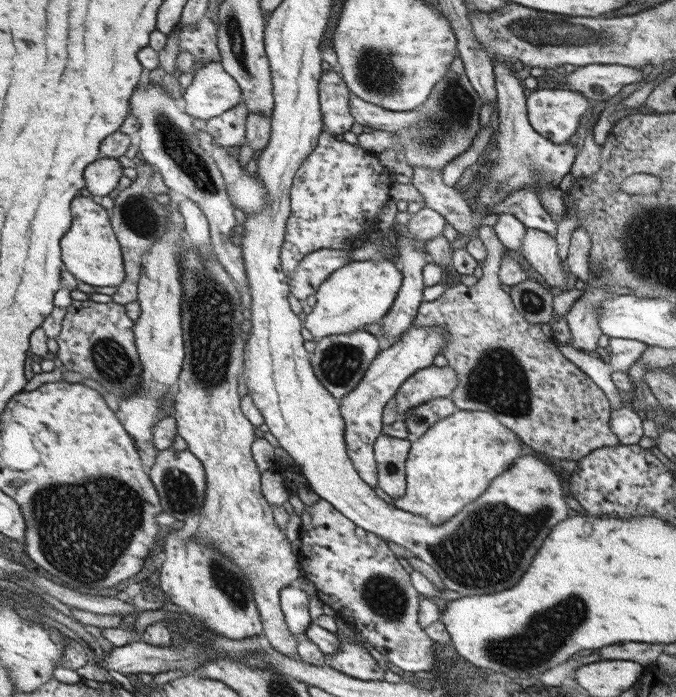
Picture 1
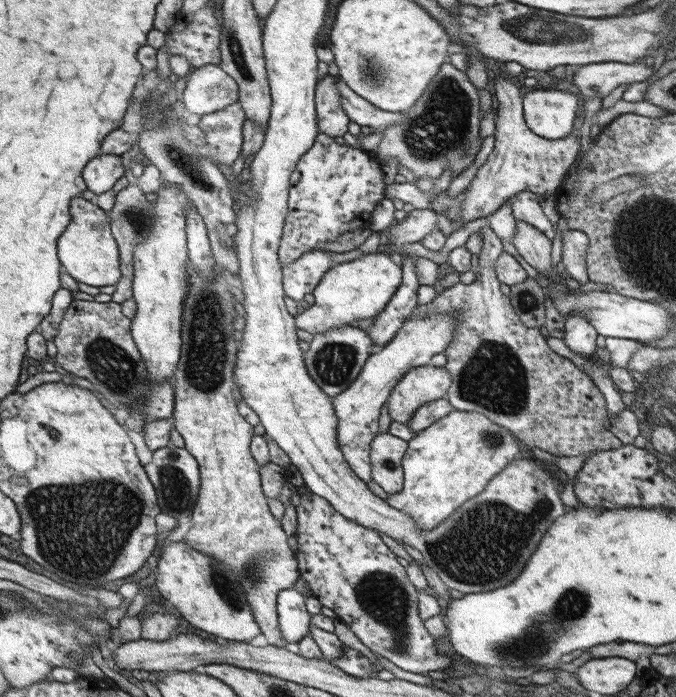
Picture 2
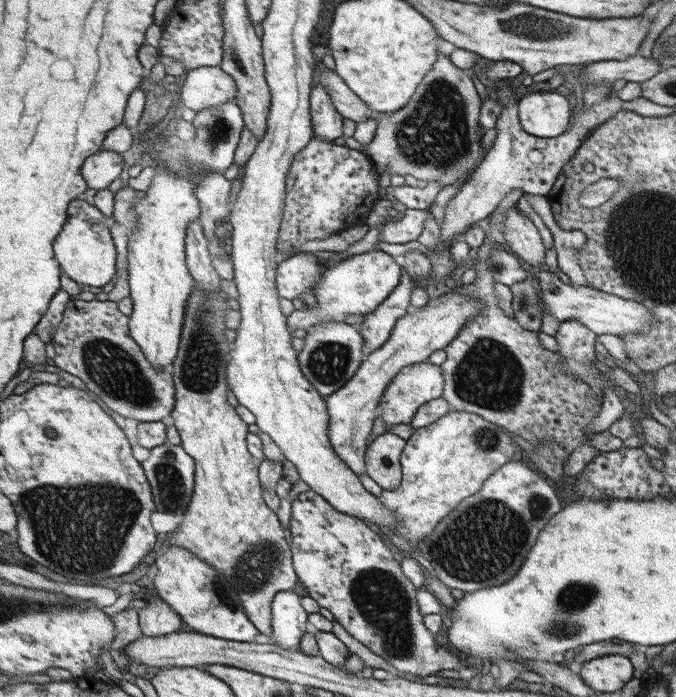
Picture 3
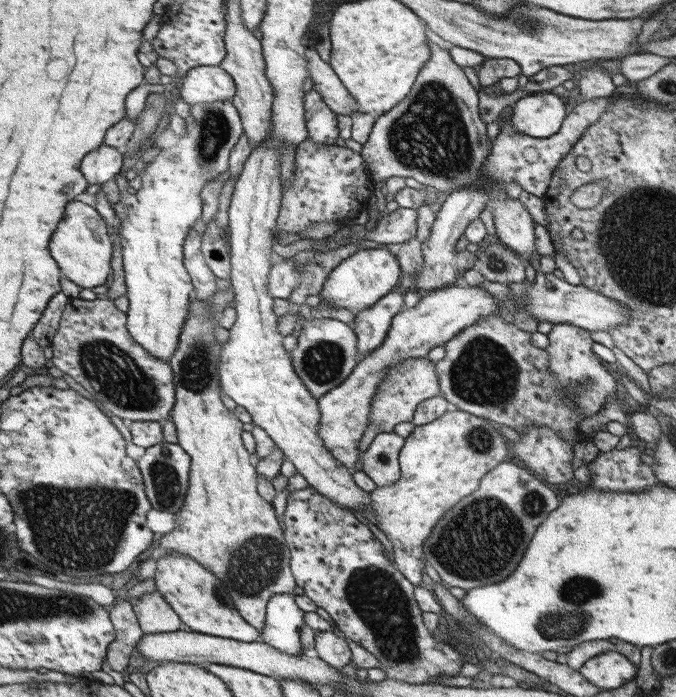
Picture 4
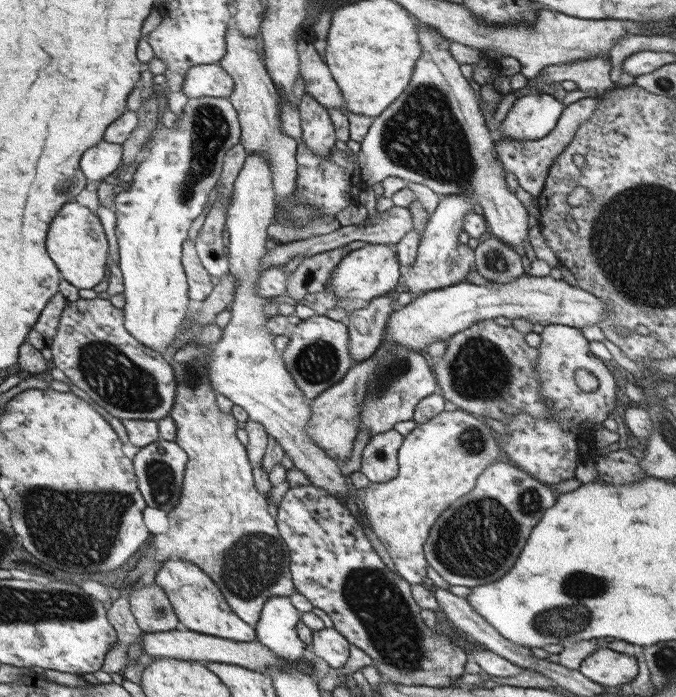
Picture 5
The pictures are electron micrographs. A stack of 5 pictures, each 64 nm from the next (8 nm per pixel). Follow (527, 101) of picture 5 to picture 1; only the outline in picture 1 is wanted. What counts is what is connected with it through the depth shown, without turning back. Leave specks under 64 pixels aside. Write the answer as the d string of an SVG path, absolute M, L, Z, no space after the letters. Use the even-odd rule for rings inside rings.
M536 89L529 97L529 117L542 137L549 138L554 144L564 144L576 133L580 118L594 104L580 92Z

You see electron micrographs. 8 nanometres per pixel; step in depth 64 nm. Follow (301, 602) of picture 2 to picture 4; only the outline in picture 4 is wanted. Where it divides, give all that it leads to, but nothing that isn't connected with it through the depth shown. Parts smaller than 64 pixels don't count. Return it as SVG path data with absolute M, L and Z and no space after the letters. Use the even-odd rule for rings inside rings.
M296 595L274 596L269 604L266 628L262 630L265 641L290 654L304 654L302 633L307 626L306 614L298 606Z

